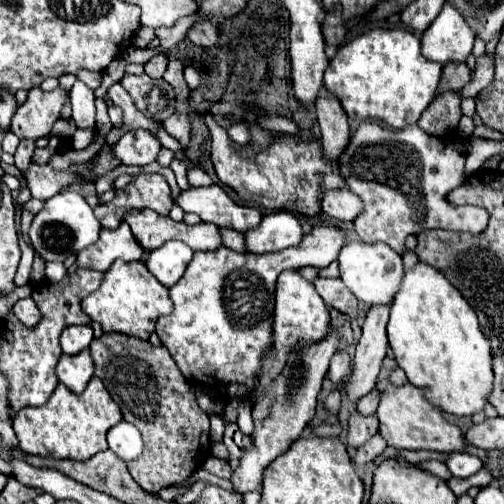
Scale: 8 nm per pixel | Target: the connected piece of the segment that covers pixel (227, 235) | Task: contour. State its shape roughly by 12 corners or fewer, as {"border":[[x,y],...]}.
{"border":[[219,227],[223,245],[233,251],[245,251],[243,235]]}

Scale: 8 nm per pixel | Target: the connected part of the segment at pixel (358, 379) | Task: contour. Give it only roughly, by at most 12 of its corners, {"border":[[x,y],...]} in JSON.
{"border":[[389,305],[371,307],[357,343],[349,401],[375,387],[387,353]]}

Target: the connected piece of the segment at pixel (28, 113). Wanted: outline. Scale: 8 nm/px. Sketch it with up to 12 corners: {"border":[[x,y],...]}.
{"border":[[31,89],[11,131],[21,139],[47,137],[67,95]]}

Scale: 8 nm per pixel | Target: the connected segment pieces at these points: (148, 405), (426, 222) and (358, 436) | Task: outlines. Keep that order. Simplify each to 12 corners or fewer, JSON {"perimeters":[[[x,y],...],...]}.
{"perimeters":[[[119,333],[95,375],[143,437],[147,493],[209,457],[209,417],[169,351]],[[365,121],[339,161],[361,241],[481,233],[453,139]],[[353,413],[347,441],[361,447],[377,433],[377,417]]]}

